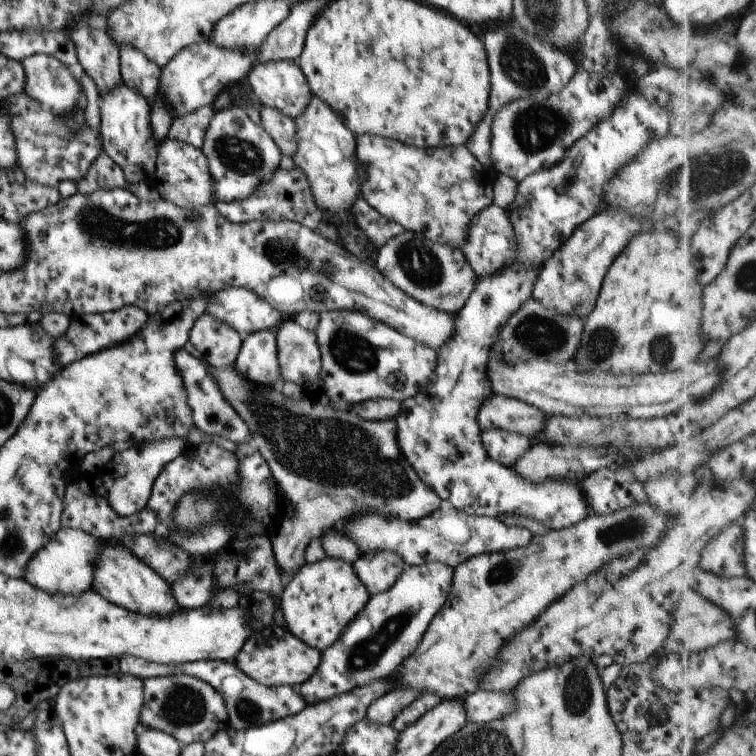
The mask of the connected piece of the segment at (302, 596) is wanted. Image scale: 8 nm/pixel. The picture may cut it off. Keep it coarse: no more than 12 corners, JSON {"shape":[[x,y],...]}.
{"shape":[[325,557],[285,582],[284,627],[324,652],[370,597]]}

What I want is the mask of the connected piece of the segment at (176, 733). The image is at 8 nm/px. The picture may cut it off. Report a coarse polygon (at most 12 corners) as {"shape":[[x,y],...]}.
{"shape":[[192,675],[144,679],[139,728],[182,747],[229,725],[222,693]]}

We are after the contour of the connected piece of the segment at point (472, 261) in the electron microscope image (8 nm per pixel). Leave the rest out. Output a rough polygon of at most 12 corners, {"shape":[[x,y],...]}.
{"shape":[[492,205],[461,251],[479,280],[514,264],[516,234]]}

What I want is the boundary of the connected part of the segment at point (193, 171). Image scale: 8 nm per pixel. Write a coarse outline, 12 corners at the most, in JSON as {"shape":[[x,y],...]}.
{"shape":[[159,142],[160,198],[198,210],[214,201],[204,153]]}

